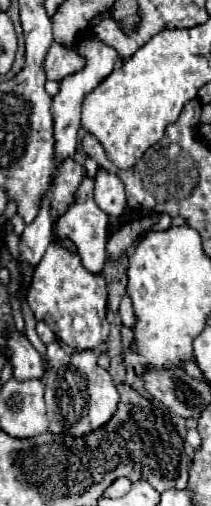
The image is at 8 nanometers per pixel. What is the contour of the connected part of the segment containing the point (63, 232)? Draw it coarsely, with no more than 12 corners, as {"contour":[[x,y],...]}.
{"contour":[[83,177],[53,235],[77,247],[87,271],[103,271],[109,215]]}

